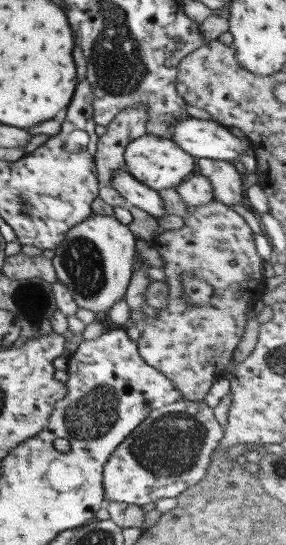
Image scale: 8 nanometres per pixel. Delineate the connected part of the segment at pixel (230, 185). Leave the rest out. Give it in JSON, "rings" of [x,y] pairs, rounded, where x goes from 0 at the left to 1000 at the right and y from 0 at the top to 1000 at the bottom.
{"rings":[[[692,290],[696,316],[741,338],[752,367],[797,380],[850,371],[850,330],[808,297]]]}

